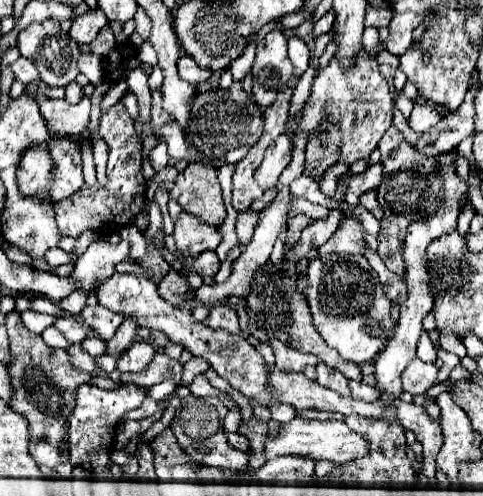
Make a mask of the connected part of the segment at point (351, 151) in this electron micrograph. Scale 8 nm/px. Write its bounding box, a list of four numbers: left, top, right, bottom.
[293,56,393,164]

